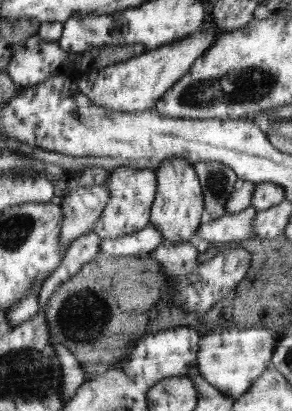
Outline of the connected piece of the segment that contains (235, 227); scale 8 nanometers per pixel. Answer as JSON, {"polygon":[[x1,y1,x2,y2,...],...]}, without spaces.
{"polygon":[[250,205,237,213,227,214,214,220,208,219,206,223,202,223,200,230,197,231,196,242,206,240,210,244,216,244,255,238,253,222,257,211]]}

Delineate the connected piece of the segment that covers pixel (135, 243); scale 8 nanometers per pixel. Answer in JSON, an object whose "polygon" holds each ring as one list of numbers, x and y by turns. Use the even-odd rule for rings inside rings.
{"polygon":[[152,225,120,238,102,239,99,250,108,256,148,257,162,241,161,232]]}

